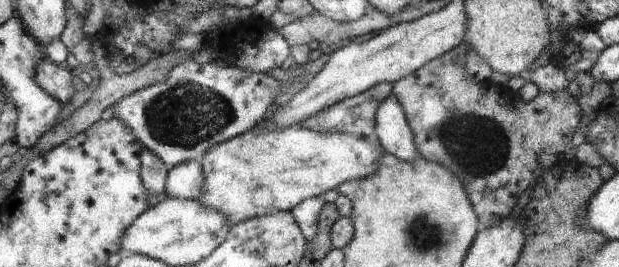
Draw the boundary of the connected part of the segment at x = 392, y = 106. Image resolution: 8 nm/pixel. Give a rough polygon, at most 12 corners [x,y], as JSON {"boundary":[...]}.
{"boundary":[[392,93],[379,104],[380,146],[403,162],[419,156]]}

